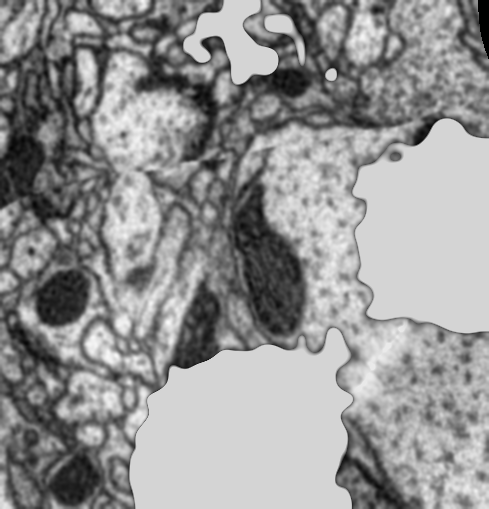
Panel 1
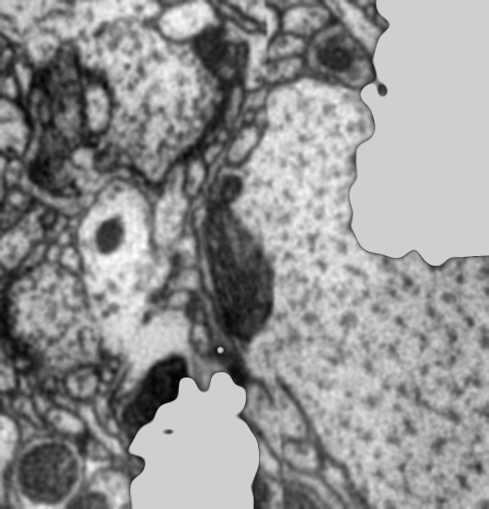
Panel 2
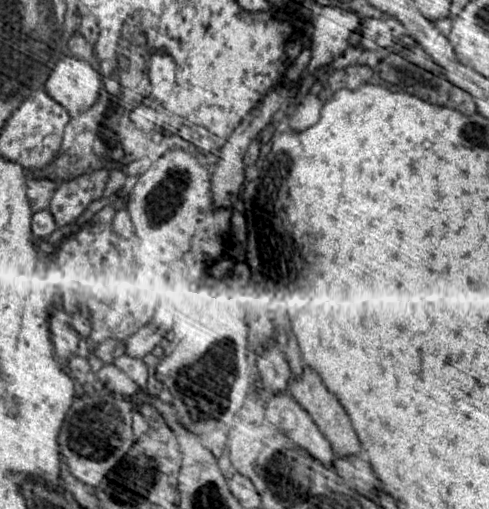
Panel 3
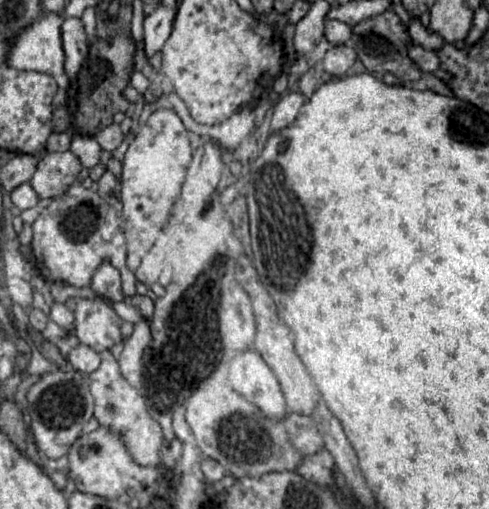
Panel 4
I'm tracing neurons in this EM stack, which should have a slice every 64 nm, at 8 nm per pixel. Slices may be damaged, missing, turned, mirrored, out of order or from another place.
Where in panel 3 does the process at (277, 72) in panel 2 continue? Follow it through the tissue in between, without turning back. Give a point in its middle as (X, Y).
(350, 78)

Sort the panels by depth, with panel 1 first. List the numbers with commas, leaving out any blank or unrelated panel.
1, 4, 2, 3

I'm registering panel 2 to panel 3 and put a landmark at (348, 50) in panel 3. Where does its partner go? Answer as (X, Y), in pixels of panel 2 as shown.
(277, 40)

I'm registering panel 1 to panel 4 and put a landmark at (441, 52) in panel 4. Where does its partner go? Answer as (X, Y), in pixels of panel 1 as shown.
(363, 80)

